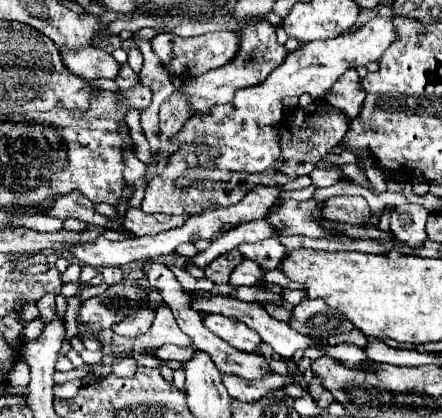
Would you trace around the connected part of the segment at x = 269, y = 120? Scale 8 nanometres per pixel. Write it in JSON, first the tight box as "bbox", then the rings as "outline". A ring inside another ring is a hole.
{"bbox":[172,18,398,172],"outline":[[[372,18],[362,28],[340,34],[332,40],[308,42],[296,48],[286,56],[286,60],[264,80],[264,84],[256,84],[252,88],[244,88],[244,92],[236,92],[232,104],[224,104],[214,108],[208,116],[192,116],[178,132],[176,140],[172,140],[172,152],[178,152],[186,142],[208,144],[218,150],[216,170],[238,170],[238,172],[264,172],[270,168],[278,156],[280,146],[276,132],[272,128],[282,120],[282,102],[286,98],[296,98],[308,92],[312,98],[324,98],[326,92],[334,86],[334,82],[350,68],[366,66],[370,62],[380,62],[384,50],[388,50],[398,40],[396,26],[390,18]]]}

